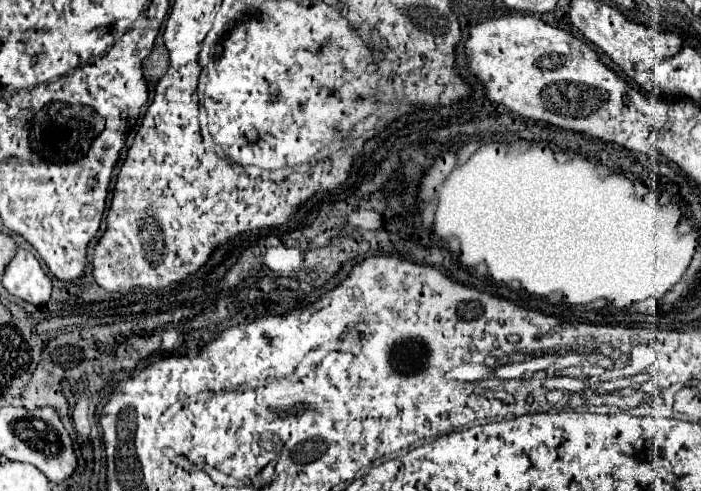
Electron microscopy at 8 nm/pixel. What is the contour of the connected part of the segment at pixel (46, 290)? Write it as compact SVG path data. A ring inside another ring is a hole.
M17 248L13 262L9 262L5 268L1 284L15 298L27 300L35 306L45 304L53 288L49 274L41 268L41 262L33 256L31 250L25 248Z

